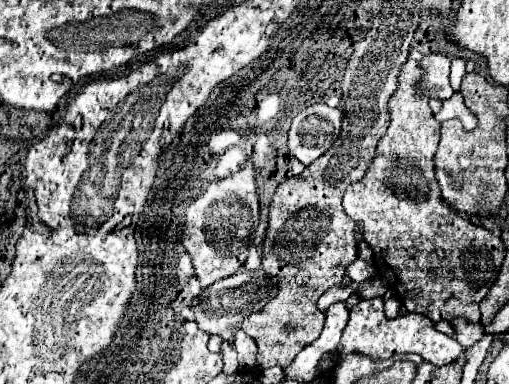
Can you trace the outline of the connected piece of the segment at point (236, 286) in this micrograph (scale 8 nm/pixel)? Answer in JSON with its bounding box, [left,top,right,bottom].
[191,268,276,340]

